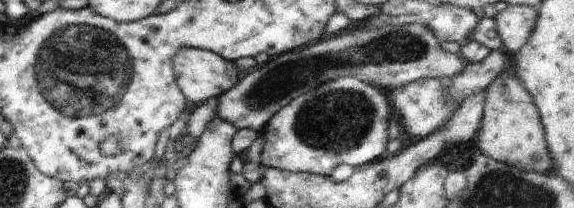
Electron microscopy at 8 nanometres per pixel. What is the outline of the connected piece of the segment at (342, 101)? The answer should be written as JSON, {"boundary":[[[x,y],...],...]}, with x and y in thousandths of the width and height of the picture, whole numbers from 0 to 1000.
{"boundary":[[[610,365],[578,380],[509,476],[463,591],[453,793],[460,813],[561,846],[575,846],[596,784],[638,793],[669,745],[678,683],[676,601],[685,558],[683,500],[664,423]]]}

